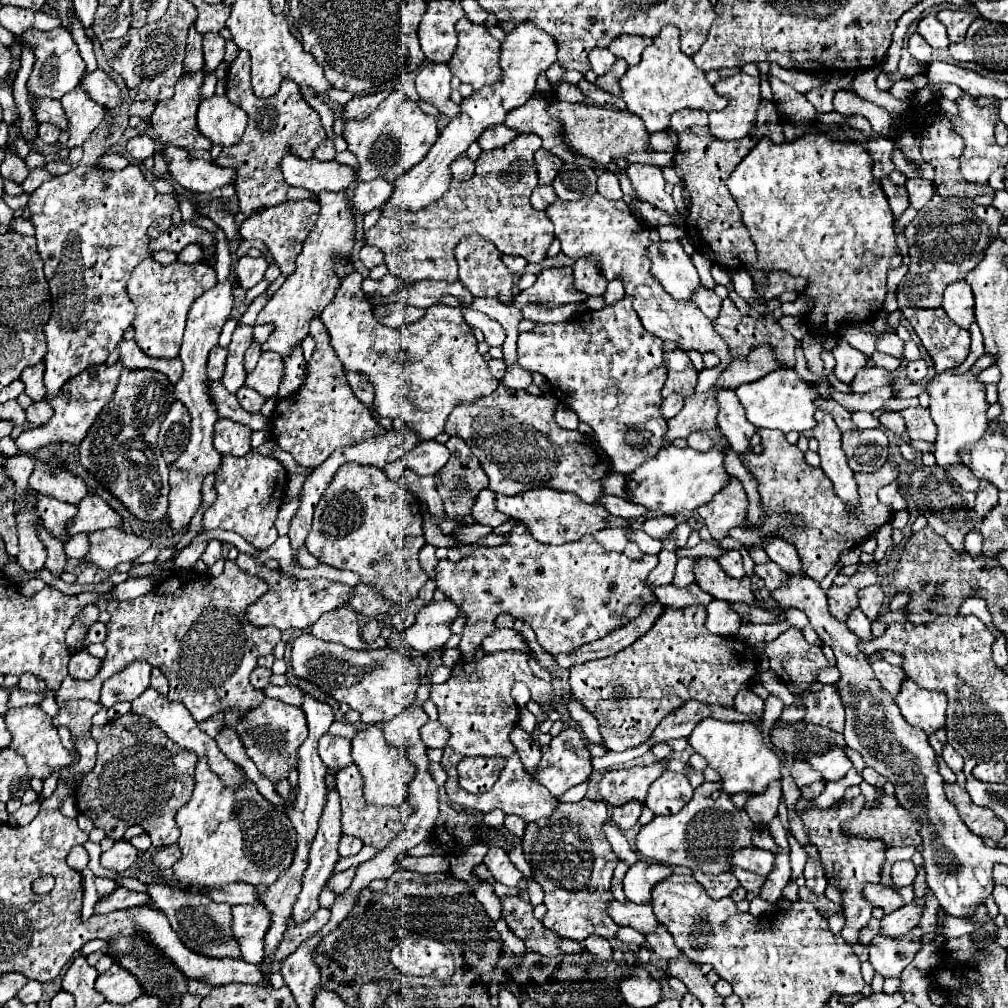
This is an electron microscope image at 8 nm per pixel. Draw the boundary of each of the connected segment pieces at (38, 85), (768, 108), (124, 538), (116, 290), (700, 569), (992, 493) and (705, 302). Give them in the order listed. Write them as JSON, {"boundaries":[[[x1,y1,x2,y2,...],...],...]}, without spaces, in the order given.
{"boundaries":[[[57,27,53,31,37,31,37,29,27,29,21,35,23,43,35,53,35,63,31,77,27,81,27,91,29,91,29,105,31,111,35,111,37,99,51,97,51,99,61,99,63,95,71,93,83,79,85,73,85,61,71,37,71,33,63,27]],[[761,101,755,127,753,131,739,141,719,141,711,135,708,126,708,114,703,110,681,110,671,117,671,129,679,135,677,153,673,155,673,167,681,181,685,183,689,197,691,197,691,209,685,219,685,231,687,239,699,253,707,253,713,265,719,265,723,269,757,269,763,271,767,281,763,285,755,283,755,291,765,299,777,299,785,291,805,291,807,279,791,277,783,271,769,271,763,269,757,261,757,249,751,241,751,235,747,227,741,223,741,213,733,203,733,197,729,195,729,189,725,185,727,177,733,173,735,165,745,159,745,155,757,145,759,139,769,137,775,143,783,143,783,123,777,121,777,109,771,101]],[[121,529,95,531,89,535,89,551,83,557,83,563,99,569,117,569,119,563,135,561,149,547,149,539,125,533]],[[127,165,123,171,99,171,97,167,75,167,71,173,61,175,61,177,53,177,51,181,43,183,39,189,35,189,31,193,29,199,29,211,31,211,31,223,35,225,35,239,37,239,37,251,43,259,45,265,45,277,49,281,51,287,51,295,53,295,53,313,51,313,51,321,45,327,45,337,47,337,47,355,45,355,45,387,47,393,57,393,59,387,63,387,63,383,67,383,67,379,71,379,73,375,77,375,79,371,85,371,91,363,105,363,109,353,119,345,119,341,123,339,123,333,131,327,133,317,135,317,135,305,131,303,129,295,127,295,127,281,131,277,131,271,147,257,151,257,151,249,149,249,149,235,147,229,149,225,159,219,159,217,169,217,175,209,179,207,179,199,173,195,161,195,157,193,155,187,151,187,139,165]],[[697,557,695,561,695,581,703,591,713,595,715,599,727,601,727,603,747,603,753,605,753,589,749,577,733,579,729,577,717,563,717,559,711,557]],[[989,483,985,489,981,489,981,491,977,491,977,513,983,517,983,515,987,515,995,505,997,505,997,489]],[[701,285,699,291,693,295,691,301,693,301,693,303,703,311,703,315,709,317,711,321,715,321,715,319,719,317,719,311,721,311,721,303,723,303,723,299,719,299,713,291,705,289,703,285]]]}

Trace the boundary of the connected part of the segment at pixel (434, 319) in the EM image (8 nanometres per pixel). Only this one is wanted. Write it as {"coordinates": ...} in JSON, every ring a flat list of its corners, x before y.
{"coordinates":[[351,273,321,315,321,321,325,323,331,337,331,345,345,369,365,373,375,383,375,407,381,417,403,419,405,425,409,425,421,441,431,441,439,433,443,433,445,421,455,405,489,395,499,385,499,381,491,377,487,361,477,351,477,339,473,337,473,329,465,323,459,309,434,305,427,309,421,321,401,329,391,329,375,319,373,307,367,303,367,297,361,289,361,281,361,273]]}

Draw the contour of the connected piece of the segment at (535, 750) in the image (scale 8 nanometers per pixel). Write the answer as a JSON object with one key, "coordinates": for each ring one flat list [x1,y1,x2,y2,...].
{"coordinates":[[515,727,515,729,511,731,511,743,515,745,523,767,525,767,529,773,535,773,535,767,539,765,539,759,541,759,539,743,537,743,529,733,525,733,521,727]]}

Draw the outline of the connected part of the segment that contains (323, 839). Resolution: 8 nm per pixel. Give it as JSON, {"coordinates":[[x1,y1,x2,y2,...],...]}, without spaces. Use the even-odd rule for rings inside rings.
{"coordinates":[[329,791,327,795,327,807,323,809,323,815,321,815,321,821,319,821,319,831,315,835,315,841,311,845,311,853,309,853,309,867,301,879,301,893,297,895,297,901,293,905,293,919,297,923,301,921,307,921,309,915,313,911,319,909,319,893,323,889,323,885,327,883,327,879,331,877,331,871,339,859,339,853,337,853,337,847,339,847,339,839,341,839,341,823,339,823,339,817,341,817,341,805,339,805,339,793,337,791]]}

